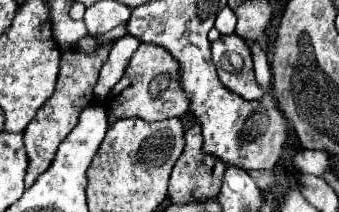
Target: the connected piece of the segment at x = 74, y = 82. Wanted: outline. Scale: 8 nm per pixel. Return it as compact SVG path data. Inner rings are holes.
M112 40L104 42L92 54L84 54L78 48L62 52L56 90L46 100L46 104L42 104L42 108L36 112L36 116L30 120L30 124L24 130L24 144L26 144L26 152L28 152L28 168L26 168L26 178L24 178L26 188L48 168L48 164L52 164L54 152L58 150L58 144L68 136L70 128L74 128L78 124L80 112L92 104L94 84L98 80L102 64L108 58L112 44L114 44Z

